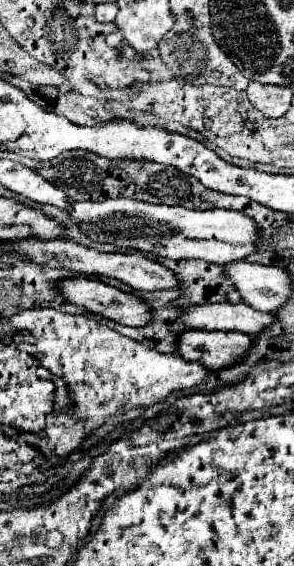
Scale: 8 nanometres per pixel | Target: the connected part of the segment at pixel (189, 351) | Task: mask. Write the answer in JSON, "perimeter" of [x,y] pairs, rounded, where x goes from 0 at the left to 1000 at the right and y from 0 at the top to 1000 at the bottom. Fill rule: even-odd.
{"perimeter":[[[639,581],[612,588],[599,602],[599,624],[646,641],[680,641],[707,648],[707,655],[735,655],[816,638],[850,606],[857,595],[810,585],[755,588]]]}

